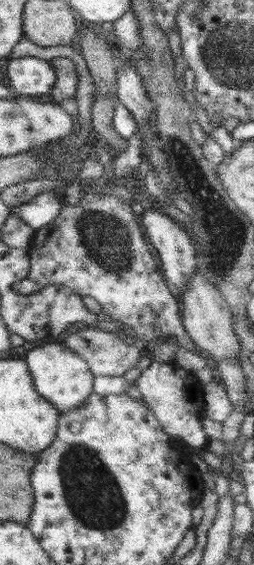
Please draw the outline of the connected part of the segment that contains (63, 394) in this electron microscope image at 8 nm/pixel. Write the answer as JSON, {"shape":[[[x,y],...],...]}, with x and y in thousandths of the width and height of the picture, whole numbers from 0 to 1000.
{"shape":[[[248,605],[177,609],[122,618],[106,630],[110,651],[134,667],[142,687],[189,710],[201,710],[240,729],[319,720],[370,694],[370,660],[311,625],[256,612]]]}

